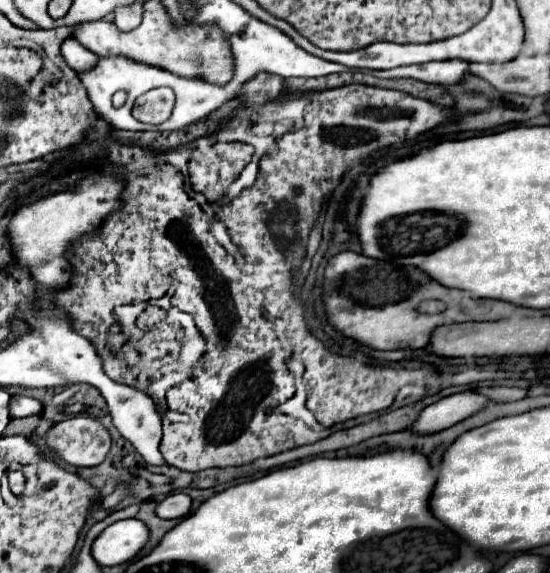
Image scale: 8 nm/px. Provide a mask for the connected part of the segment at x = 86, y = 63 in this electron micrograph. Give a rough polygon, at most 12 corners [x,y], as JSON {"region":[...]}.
{"region":[[65,39],[61,53],[73,71],[89,71],[97,57],[77,39]]}

